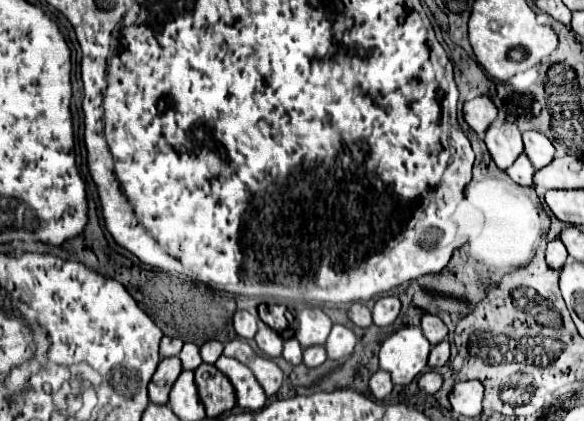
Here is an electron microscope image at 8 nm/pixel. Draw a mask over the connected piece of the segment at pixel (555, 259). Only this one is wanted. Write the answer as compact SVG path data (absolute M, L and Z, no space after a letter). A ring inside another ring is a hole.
M550 241L548 243L548 247L546 247L546 263L552 267L552 269L556 269L556 271L560 271L562 267L564 267L564 263L566 263L566 247L564 247L564 243L562 241Z

